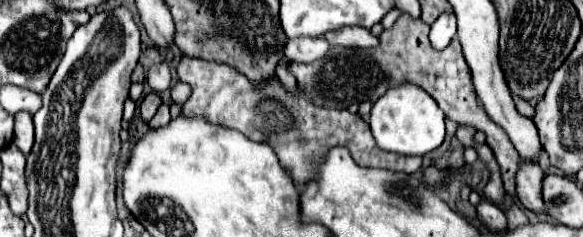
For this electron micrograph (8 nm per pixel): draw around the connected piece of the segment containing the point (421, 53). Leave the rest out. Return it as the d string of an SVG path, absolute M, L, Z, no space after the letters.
M403 20L403 26L395 30L395 38L399 36L401 40L391 42L387 46L379 46L375 50L371 48L343 48L343 46L333 46L325 58L319 62L311 64L289 64L291 74L297 78L297 84L307 92L307 96L317 104L317 106L327 106L327 108L347 108L353 102L363 102L371 100L375 102L379 96L387 92L387 88L397 86L405 80L421 86L427 90L439 108L445 112L445 116L459 126L471 126L477 132L483 132L487 136L487 146L493 150L499 166L501 166L501 176L505 190L515 196L515 172L519 164L519 154L515 146L509 142L507 134L499 130L499 126L485 114L483 106L479 104L479 98L473 88L473 78L469 64L465 62L465 56L461 52L461 44L457 38L451 40L451 44L445 50L435 50L429 42L429 26L421 20Z

